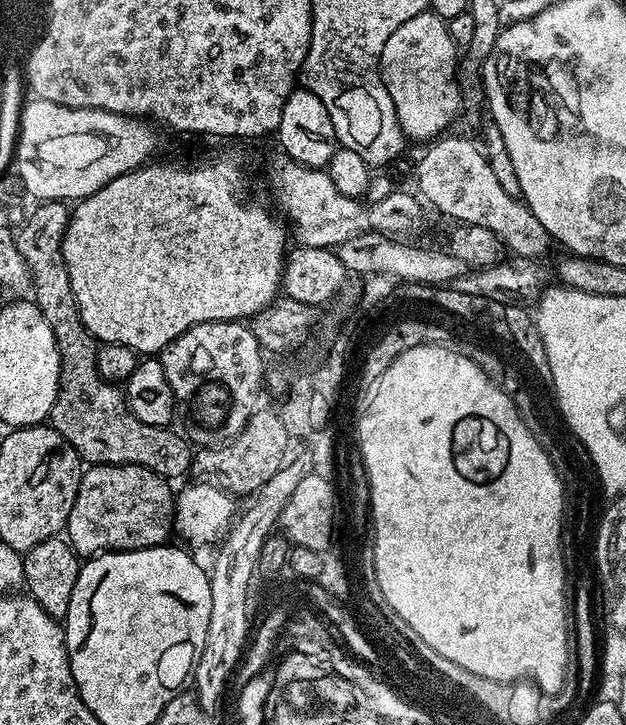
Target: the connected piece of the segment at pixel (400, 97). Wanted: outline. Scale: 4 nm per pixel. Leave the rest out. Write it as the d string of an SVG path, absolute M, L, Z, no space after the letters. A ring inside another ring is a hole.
M430 10L404 22L386 40L380 55L380 75L407 139L431 141L459 115L461 102L456 80L459 55L447 23Z

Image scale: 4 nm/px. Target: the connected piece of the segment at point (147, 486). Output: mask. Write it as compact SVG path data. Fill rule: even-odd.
M94 464L83 469L66 539L81 558L101 552L129 552L168 544L174 532L174 488L167 479L137 464Z

